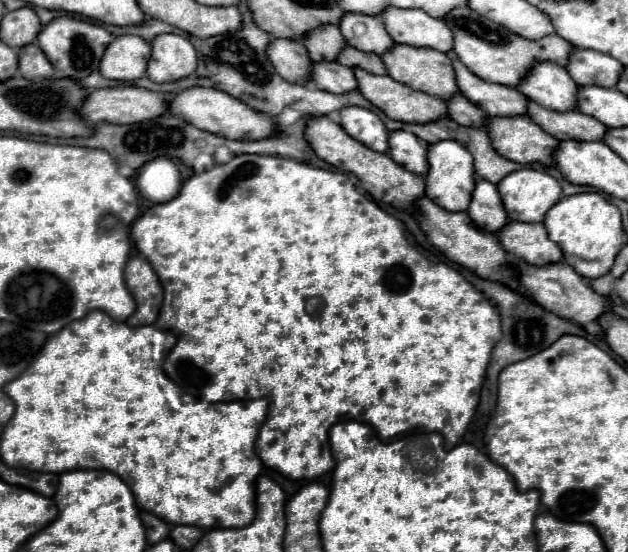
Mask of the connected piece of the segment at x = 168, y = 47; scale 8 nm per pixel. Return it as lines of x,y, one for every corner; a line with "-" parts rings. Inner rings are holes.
175,33
157,35
151,41
147,77
155,83
167,83
187,77
197,67
197,53
189,39

